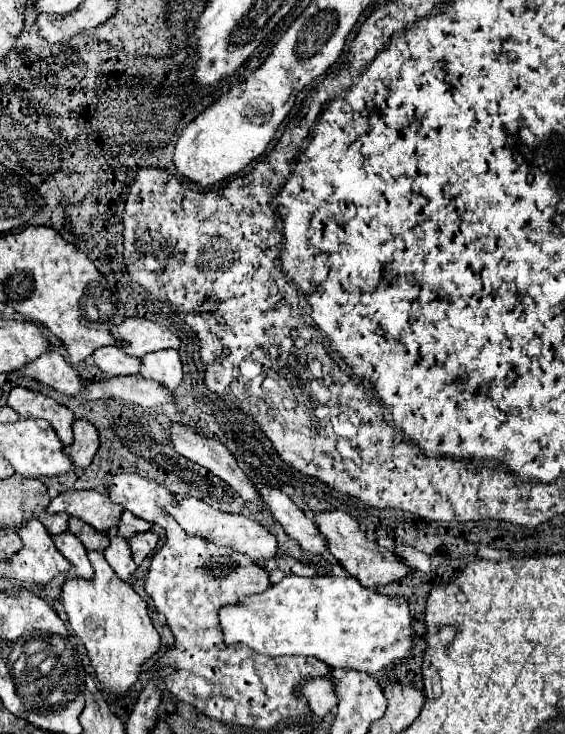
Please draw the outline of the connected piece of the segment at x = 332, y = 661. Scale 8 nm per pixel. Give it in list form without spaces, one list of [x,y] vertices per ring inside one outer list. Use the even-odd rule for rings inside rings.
[[[314,575],[314,577],[284,577],[278,585],[270,585],[264,593],[252,595],[238,605],[222,607],[220,625],[224,631],[224,643],[246,643],[256,653],[262,655],[312,655],[322,659],[332,669],[356,669],[368,675],[376,675],[386,665],[406,659],[412,655],[414,639],[418,637],[412,619],[410,607],[404,597],[380,595],[370,587],[362,587],[354,577],[332,577],[332,575]]]

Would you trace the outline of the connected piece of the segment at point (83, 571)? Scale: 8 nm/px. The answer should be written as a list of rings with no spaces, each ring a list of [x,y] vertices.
[[[64,531],[62,535],[56,535],[52,539],[54,539],[58,551],[76,567],[76,573],[84,579],[92,579],[94,571],[92,571],[92,565],[90,565],[88,557],[86,557],[86,549],[84,549],[82,541],[70,531]]]

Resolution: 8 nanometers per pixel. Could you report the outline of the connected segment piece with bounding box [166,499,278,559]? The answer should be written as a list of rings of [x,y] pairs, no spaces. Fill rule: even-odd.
[[[184,499],[180,501],[178,505],[170,505],[166,507],[166,511],[184,527],[186,533],[192,533],[192,535],[202,535],[218,545],[226,545],[226,547],[232,547],[240,553],[246,553],[250,559],[272,559],[272,557],[278,557],[278,541],[276,537],[264,527],[260,525],[258,521],[254,519],[248,519],[240,513],[224,513],[224,511],[218,511],[214,507],[210,507],[208,503],[200,501],[200,499]]]

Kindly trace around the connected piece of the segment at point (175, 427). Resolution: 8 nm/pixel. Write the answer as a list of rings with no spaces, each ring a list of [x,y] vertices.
[[[172,423],[170,425],[170,441],[176,449],[178,455],[206,467],[208,471],[212,471],[214,475],[218,475],[220,479],[224,479],[234,491],[238,491],[238,495],[244,499],[244,501],[250,501],[250,503],[258,503],[260,501],[260,495],[256,493],[250,477],[246,475],[246,471],[242,471],[234,459],[234,455],[216,439],[210,439],[210,437],[204,437],[202,433],[198,433],[196,429],[192,429],[190,425],[182,425],[182,423]]]

